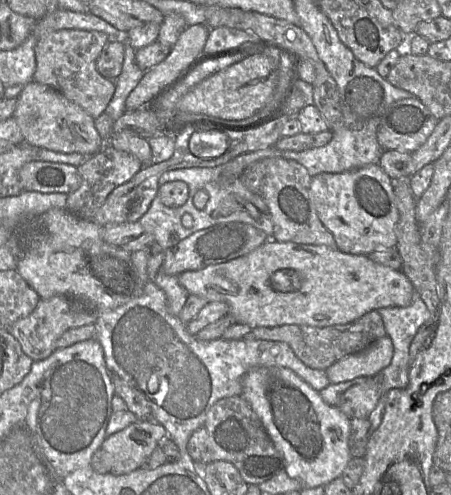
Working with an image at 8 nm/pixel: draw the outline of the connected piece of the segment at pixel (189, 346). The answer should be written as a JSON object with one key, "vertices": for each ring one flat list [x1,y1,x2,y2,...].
{"vertices":[[148,281,141,296,114,310,99,312,94,325,95,339,103,349,109,372,144,393,151,408,151,420,162,425,172,441,180,437,180,427,198,416,201,416,198,422,203,422,201,427,204,427,208,411,218,400,241,397,242,379,253,368,288,368,318,392,330,384,325,370,306,366,284,342,226,340,222,337,211,341,199,340,187,331,186,324,178,316,169,312,165,292,153,281]]}

